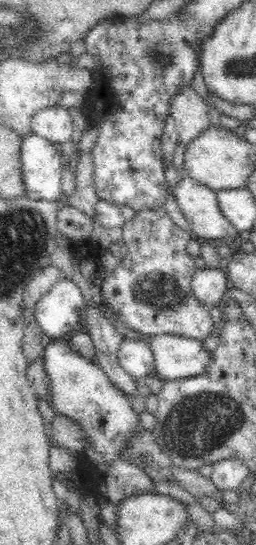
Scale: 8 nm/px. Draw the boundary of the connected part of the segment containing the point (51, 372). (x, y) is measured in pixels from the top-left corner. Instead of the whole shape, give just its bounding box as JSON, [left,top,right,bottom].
[43,343,152,503]

